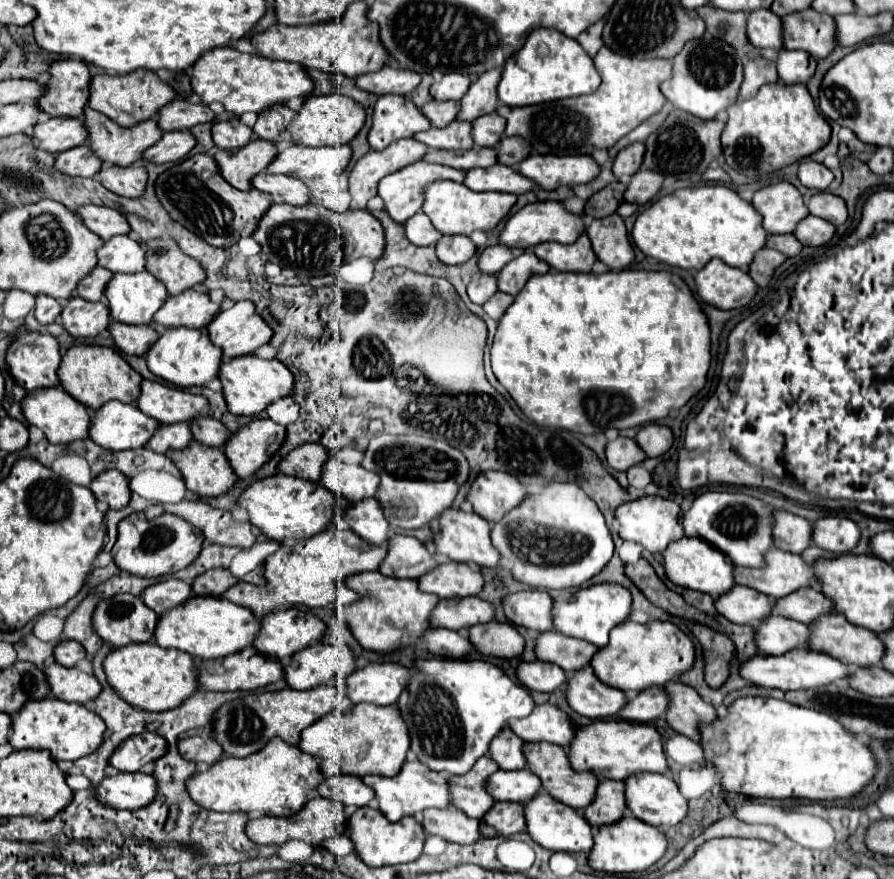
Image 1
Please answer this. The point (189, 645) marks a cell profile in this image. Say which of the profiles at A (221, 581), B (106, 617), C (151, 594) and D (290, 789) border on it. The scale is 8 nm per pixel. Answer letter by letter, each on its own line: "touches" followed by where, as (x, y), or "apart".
A: touches (208, 595)
B: touches (155, 628)
C: touches (176, 605)
D: apart

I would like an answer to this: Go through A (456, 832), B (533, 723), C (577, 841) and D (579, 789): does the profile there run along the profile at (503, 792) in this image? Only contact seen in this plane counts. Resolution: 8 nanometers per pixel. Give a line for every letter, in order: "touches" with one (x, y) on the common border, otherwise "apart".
A: apart
B: apart
C: touches (533, 798)
D: touches (536, 776)

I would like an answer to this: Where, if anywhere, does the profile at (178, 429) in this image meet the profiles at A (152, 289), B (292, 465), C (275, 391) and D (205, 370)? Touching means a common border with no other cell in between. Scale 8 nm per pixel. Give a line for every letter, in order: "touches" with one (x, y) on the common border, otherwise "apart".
A: apart
B: apart
C: apart
D: apart

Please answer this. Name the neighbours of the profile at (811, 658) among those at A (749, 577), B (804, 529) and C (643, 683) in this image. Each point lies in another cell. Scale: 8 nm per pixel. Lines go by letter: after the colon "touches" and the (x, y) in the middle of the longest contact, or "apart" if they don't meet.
A: apart
B: apart
C: apart

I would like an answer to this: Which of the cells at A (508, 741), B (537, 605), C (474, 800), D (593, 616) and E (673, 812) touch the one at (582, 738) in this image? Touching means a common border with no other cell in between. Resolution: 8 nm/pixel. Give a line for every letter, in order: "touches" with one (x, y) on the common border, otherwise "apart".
A: apart
B: apart
C: apart
D: apart
E: touches (647, 773)

